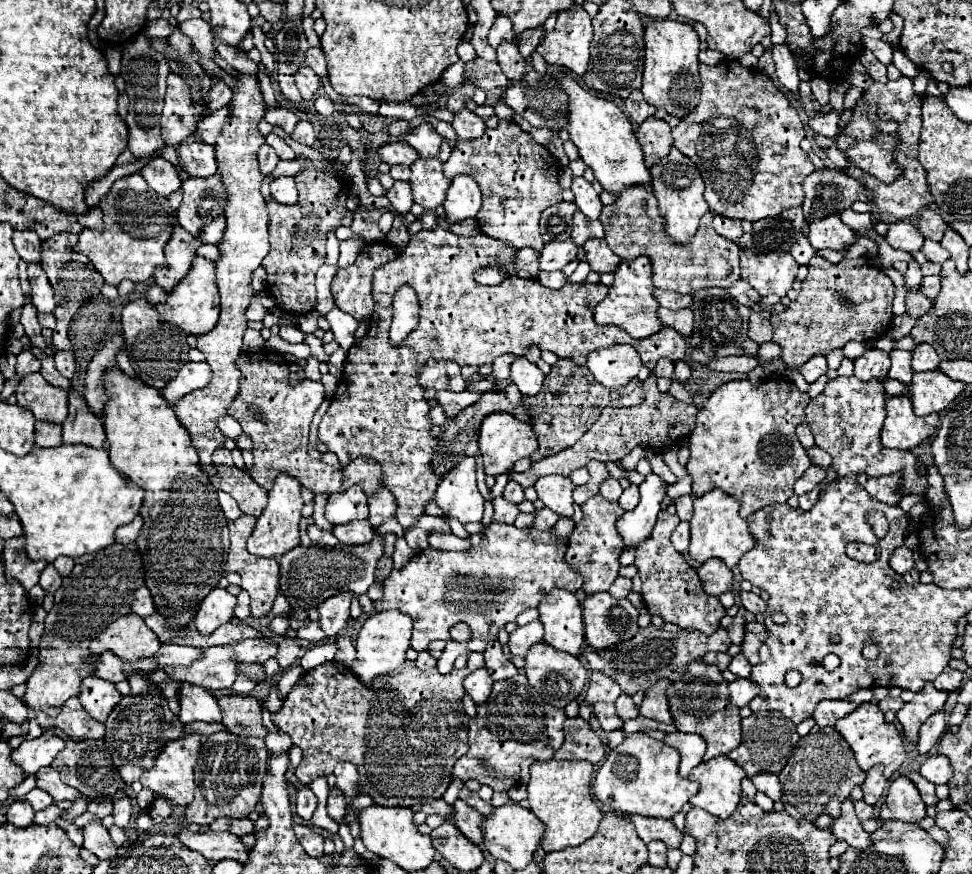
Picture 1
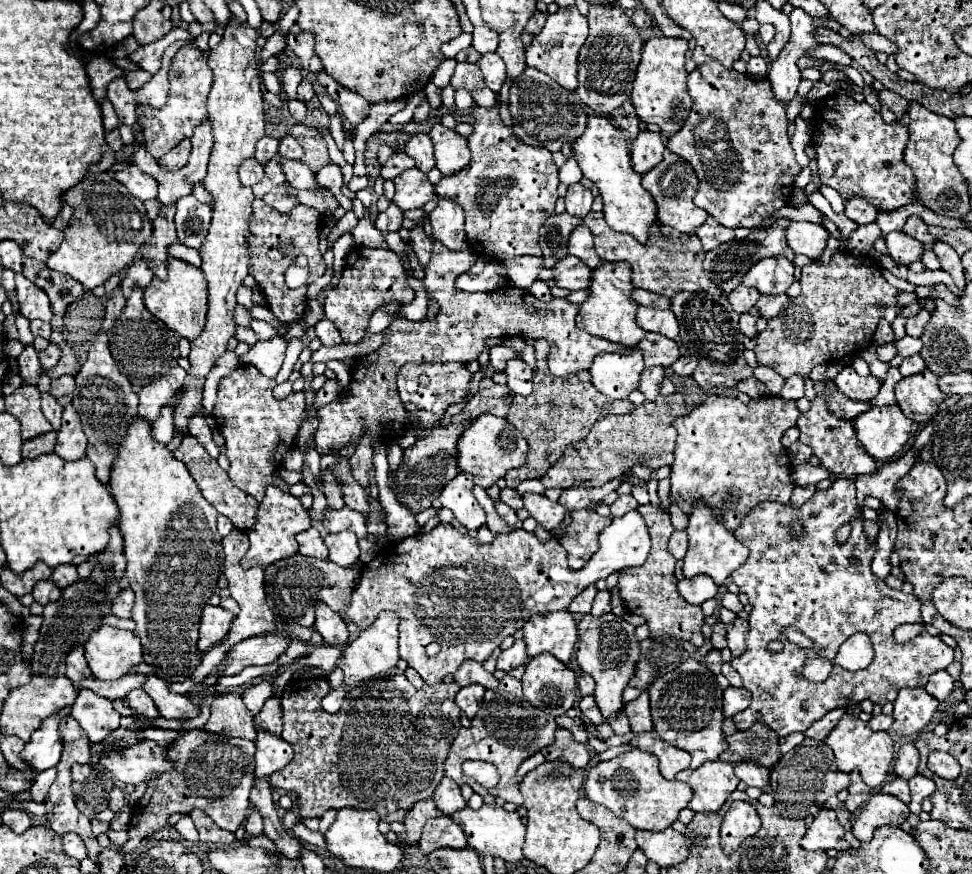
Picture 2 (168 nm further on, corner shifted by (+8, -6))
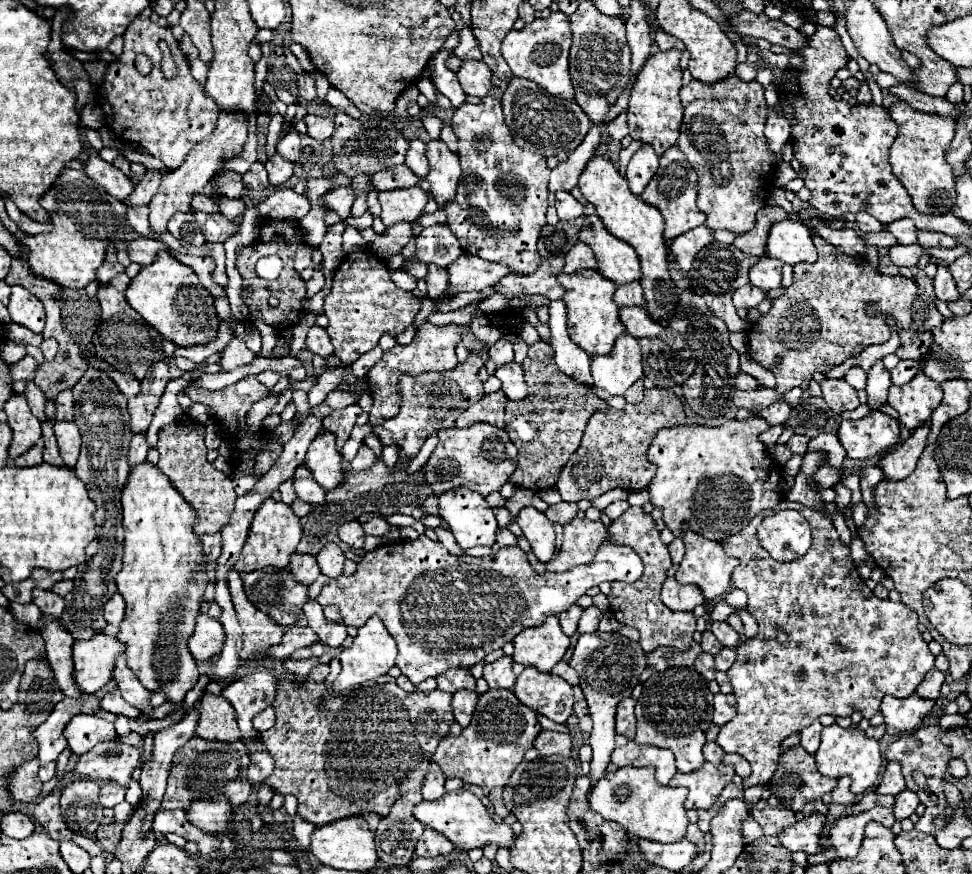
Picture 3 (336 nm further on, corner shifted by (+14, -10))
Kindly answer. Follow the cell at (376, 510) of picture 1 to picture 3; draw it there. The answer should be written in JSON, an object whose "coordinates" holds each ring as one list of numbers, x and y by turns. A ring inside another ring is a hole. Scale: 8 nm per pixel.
{"coordinates":[[324,428,324,436,316,436,306,454,308,468,314,476,314,480,324,490,336,488,342,482,344,472,342,472,340,460,342,460,342,456,336,450,336,436]]}

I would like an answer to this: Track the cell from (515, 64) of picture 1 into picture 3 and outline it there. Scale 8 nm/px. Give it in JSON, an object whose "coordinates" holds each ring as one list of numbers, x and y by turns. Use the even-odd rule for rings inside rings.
{"coordinates":[[466,60,466,62,462,62,462,66,456,72,456,78,458,78,458,82,460,82,460,86,462,86,462,90,466,94,480,96,480,98,484,98,486,92,490,90,490,86,492,86,490,84,492,72,482,60]]}

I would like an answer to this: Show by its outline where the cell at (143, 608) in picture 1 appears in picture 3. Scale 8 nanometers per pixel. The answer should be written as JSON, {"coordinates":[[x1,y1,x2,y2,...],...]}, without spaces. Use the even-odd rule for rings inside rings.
{"coordinates":[[114,592,112,598,104,606,104,618,106,618,106,622,110,626,118,626,122,622,122,618,124,618,124,606,126,606,124,598,118,592]]}

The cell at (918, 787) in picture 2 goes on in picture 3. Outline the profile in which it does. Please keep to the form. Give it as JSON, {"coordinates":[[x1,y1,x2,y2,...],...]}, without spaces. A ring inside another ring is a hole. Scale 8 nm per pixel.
{"coordinates":[[904,790,896,796,896,802,894,802,894,816,896,820,904,820,904,818,910,818,914,812,916,812,916,806,920,804,918,796,912,792,912,790]]}

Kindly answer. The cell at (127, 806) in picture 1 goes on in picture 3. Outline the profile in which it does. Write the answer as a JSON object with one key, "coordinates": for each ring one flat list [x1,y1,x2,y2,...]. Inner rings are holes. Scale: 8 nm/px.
{"coordinates":[[104,782,102,788,100,788,100,804,102,806,108,806,108,808,114,808,118,802,124,800,126,790,128,790,126,786,112,784,112,782]]}

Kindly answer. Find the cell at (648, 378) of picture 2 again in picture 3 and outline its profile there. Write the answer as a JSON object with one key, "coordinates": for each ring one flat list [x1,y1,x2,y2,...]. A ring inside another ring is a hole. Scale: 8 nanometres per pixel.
{"coordinates":[[638,380,632,388,628,388,626,390,626,394,624,394,624,398,626,398,626,402,630,402,630,404,636,404,636,402,640,402,640,398,642,398,642,392,644,392,644,386,642,386,642,380]]}

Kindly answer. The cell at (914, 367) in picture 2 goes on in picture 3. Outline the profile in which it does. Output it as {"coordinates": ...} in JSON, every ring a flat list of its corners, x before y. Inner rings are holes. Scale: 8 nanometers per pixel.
{"coordinates":[[900,360,898,366,890,370,890,378,892,378,892,384,902,386,902,384,910,382,918,372,920,372,920,368,914,360]]}

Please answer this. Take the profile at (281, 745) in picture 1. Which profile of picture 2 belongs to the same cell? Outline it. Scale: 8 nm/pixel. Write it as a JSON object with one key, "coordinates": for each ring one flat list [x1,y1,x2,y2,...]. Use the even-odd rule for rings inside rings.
{"coordinates":[[268,698,264,708,256,714,254,726,260,730,266,730,274,736,280,736,282,732,282,710,280,710,280,700,278,698]]}

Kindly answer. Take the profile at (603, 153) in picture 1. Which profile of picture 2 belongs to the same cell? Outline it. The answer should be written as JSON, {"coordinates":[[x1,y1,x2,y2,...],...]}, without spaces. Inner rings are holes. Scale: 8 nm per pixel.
{"coordinates":[[588,116,584,134,572,144,572,158,580,164,584,178,590,178,604,200,604,218,612,230,632,234,644,242,648,228,656,220,656,204,642,188,642,176,634,172,628,142,622,128,616,128,606,116]]}

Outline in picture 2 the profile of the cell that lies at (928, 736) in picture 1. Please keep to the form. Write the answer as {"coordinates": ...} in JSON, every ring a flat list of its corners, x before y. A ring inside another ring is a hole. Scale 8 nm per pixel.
{"coordinates":[[906,742,906,744,898,750,894,774,900,776,900,778,904,778,904,780,910,780,910,778,916,774,918,762,920,762,920,752,918,752,916,744,914,744,914,742]]}

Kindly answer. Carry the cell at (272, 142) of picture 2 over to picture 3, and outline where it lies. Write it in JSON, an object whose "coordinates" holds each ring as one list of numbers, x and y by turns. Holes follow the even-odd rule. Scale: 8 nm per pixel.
{"coordinates":[[254,162,252,168,242,176,244,184,248,190,252,190,256,196,262,196,264,190,270,188,270,182,268,182,268,174,266,174,266,168,264,164,260,162]]}

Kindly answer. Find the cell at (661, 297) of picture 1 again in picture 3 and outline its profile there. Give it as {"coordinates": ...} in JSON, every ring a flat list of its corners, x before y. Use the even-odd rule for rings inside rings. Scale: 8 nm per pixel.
{"coordinates":[[630,282,624,286,618,286,614,292,614,302,622,306,644,306,644,296,642,296,642,286,640,282]]}

